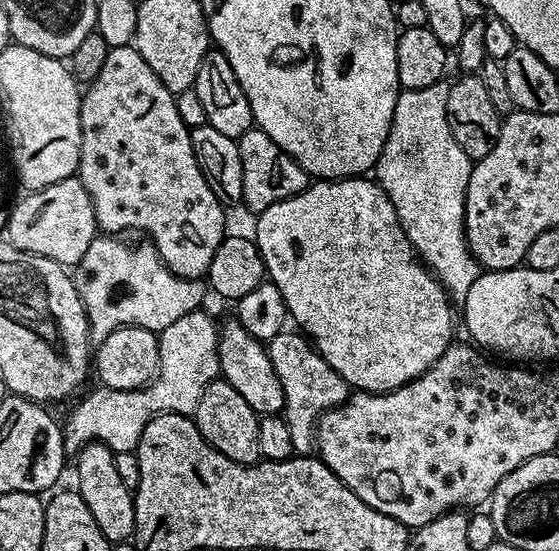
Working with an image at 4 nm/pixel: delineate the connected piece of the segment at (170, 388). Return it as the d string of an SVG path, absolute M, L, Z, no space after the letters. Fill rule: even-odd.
M204 309L187 312L185 316L170 324L159 334L159 360L161 365L157 367L157 376L148 386L140 390L116 390L101 386L93 390L73 411L69 419L63 422L63 433L65 436L66 455L76 455L77 451L88 442L102 442L111 448L114 454L132 454L139 444L139 436L143 428L157 414L183 414L186 416L196 415L199 396L212 382L218 381L221 365L217 359L217 332L218 323L212 322Z

